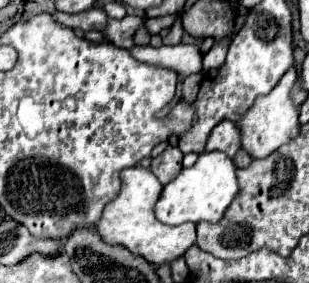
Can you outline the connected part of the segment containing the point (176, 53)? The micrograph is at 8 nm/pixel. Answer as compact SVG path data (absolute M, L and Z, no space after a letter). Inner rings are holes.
M136 45L134 49L130 49L130 53L138 59L138 61L148 61L148 63L160 63L164 67L172 67L178 75L186 77L186 75L194 75L194 73L202 73L202 53L198 47L194 45L162 45L162 47L140 47Z

